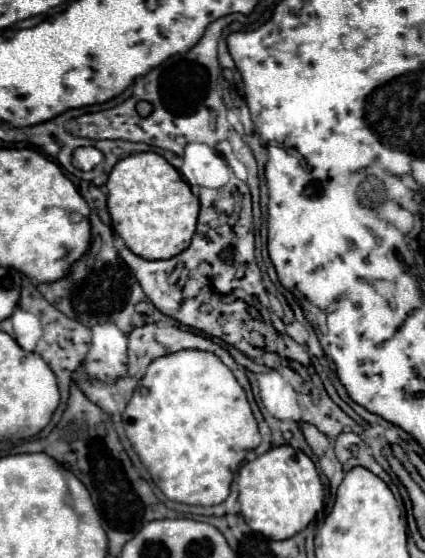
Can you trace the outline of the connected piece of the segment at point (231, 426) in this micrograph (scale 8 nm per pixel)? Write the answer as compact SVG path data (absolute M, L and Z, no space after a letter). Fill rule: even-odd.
M179 350L177 354L155 358L147 368L145 378L141 378L137 384L129 406L125 408L123 424L127 438L159 490L173 502L195 506L221 504L229 496L233 476L247 452L255 450L261 442L245 390L215 354L203 350Z

